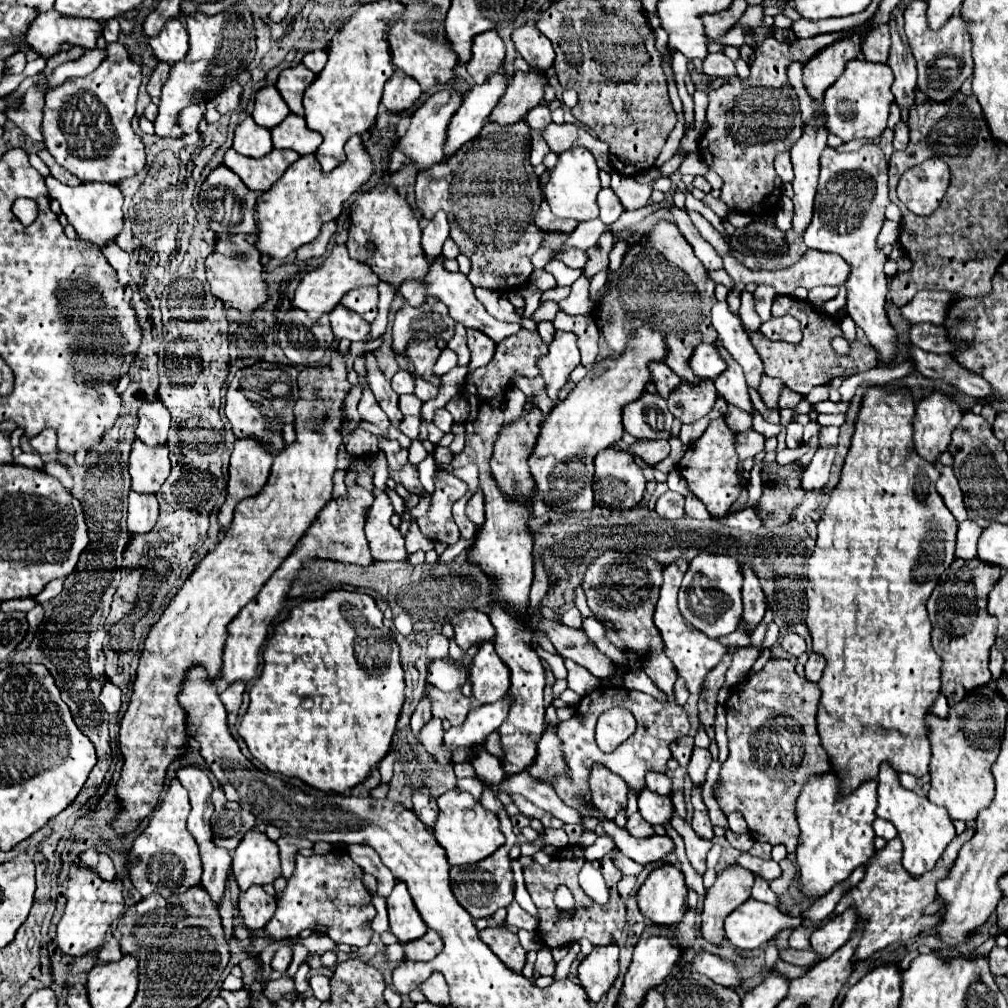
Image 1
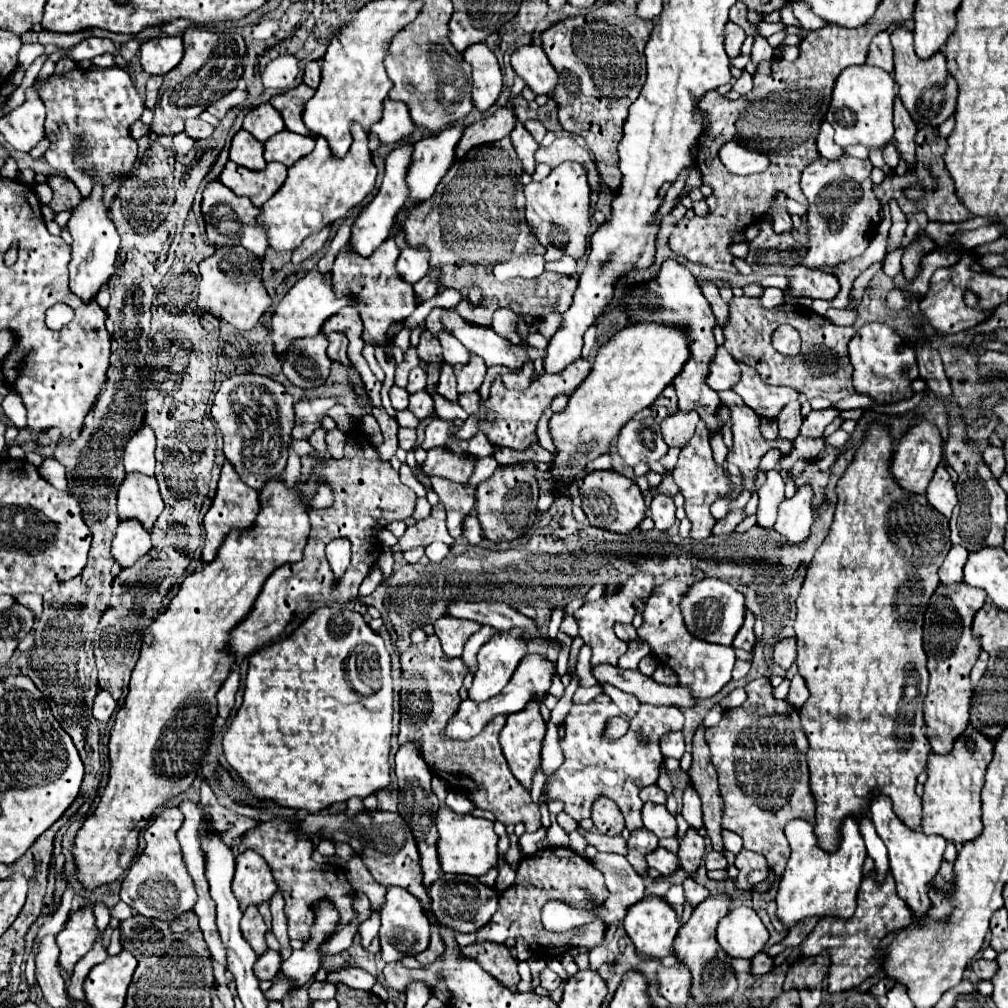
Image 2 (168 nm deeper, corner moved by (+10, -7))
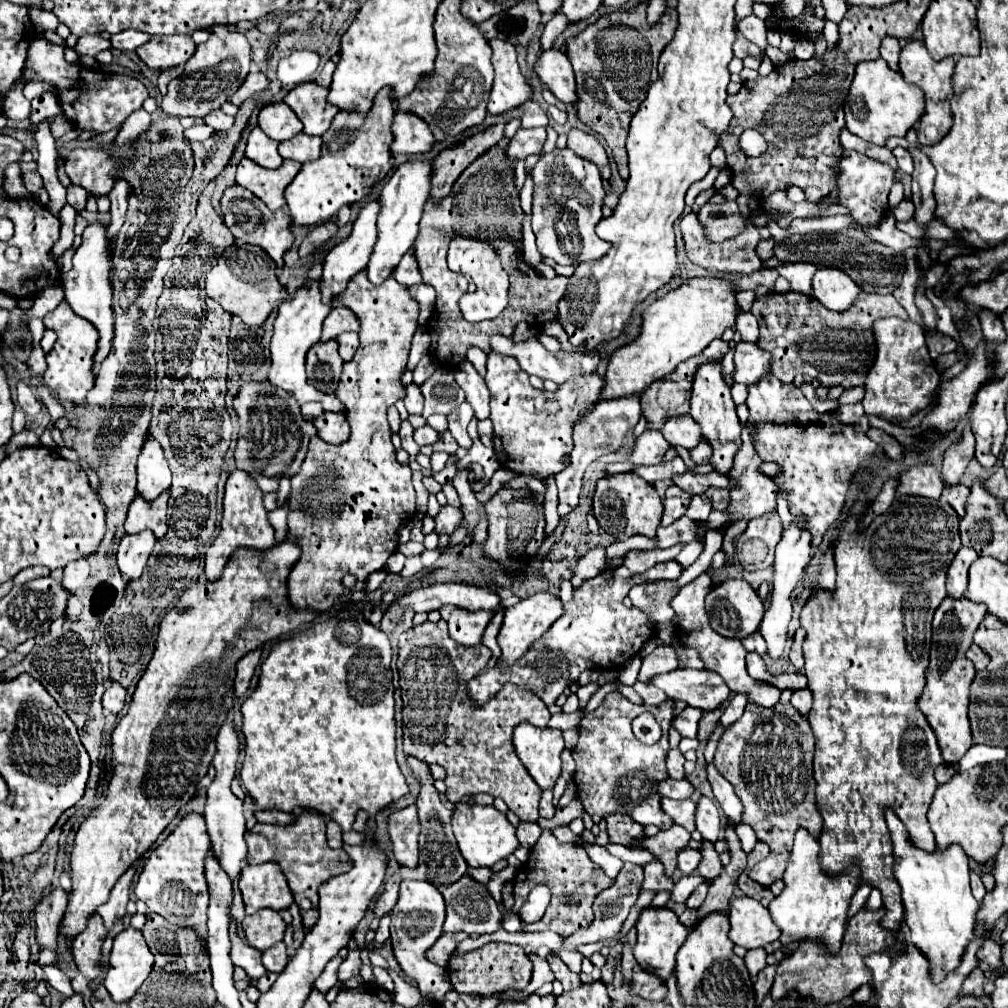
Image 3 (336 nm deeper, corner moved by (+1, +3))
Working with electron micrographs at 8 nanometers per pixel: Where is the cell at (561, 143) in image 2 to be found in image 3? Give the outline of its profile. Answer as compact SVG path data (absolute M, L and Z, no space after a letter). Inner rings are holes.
M570 130L570 132L568 132L568 148L570 148L574 154L592 160L592 162L600 168L600 174L602 174L604 178L610 176L608 156L606 156L602 144L600 144L592 134L588 134L588 132L584 132L584 130Z

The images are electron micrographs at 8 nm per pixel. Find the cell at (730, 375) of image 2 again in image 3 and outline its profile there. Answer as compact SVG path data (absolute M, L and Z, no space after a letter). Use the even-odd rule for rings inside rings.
M738 342L734 346L734 382L750 386L764 374L770 374L770 360L756 344Z

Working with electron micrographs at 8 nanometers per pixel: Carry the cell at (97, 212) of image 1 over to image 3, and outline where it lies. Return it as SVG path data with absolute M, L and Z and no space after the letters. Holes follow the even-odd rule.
M92 222L86 226L82 234L82 244L74 252L74 266L70 272L62 276L64 282L64 292L66 292L66 302L70 308L78 314L88 318L96 330L100 332L100 350L96 352L96 370L100 368L100 362L106 358L110 350L110 340L114 332L114 312L112 312L112 274L114 274L114 264L112 264L112 242L108 238L108 224L102 222Z

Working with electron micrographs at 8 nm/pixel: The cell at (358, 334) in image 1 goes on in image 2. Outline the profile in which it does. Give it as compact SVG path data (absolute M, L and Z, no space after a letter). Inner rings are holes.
M333 332L333 334L327 336L327 340L329 340L329 348L327 348L329 358L333 362L341 362L343 366L351 364L349 362L349 356L347 356L347 344L349 344L347 342L347 336L343 336L341 332Z

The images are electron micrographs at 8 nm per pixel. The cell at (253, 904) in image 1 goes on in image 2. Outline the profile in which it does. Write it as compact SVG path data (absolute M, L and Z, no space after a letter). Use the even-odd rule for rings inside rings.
M251 906L243 912L243 918L241 918L241 932L243 932L243 938L251 944L253 952L257 956L261 956L265 950L267 950L267 944L265 944L265 934L267 934L267 926L257 910L257 906Z

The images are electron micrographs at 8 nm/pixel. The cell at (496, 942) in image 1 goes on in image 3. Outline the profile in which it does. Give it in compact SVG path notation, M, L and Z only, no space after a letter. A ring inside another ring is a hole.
M490 942L478 950L450 958L448 974L450 974L450 982L456 992L486 996L486 994L494 994L494 992L504 992L508 988L524 990L530 982L530 976L532 976L532 962L526 956L522 946L504 944L504 942Z

